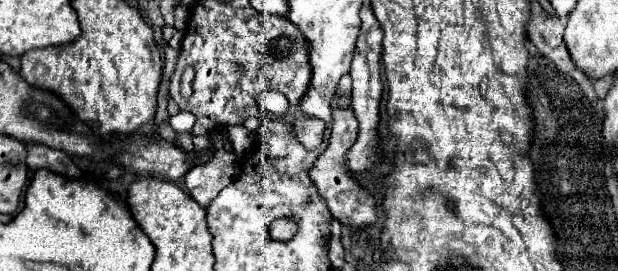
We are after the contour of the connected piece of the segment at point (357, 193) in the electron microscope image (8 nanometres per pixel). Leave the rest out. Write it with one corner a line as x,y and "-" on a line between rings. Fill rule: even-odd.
351,110
333,112
333,132
331,132
329,144
327,144
325,152
319,154
313,168
309,170
309,178
317,186
319,196
325,198
327,208
333,212
333,218
337,218
343,226
353,228
353,230
355,228
367,228
367,226
373,226
377,222
375,198
359,186
359,182
353,178
353,172
345,164
345,160
347,160
345,154
357,140
357,132
359,132
357,128
359,128
359,124
357,124
357,118

